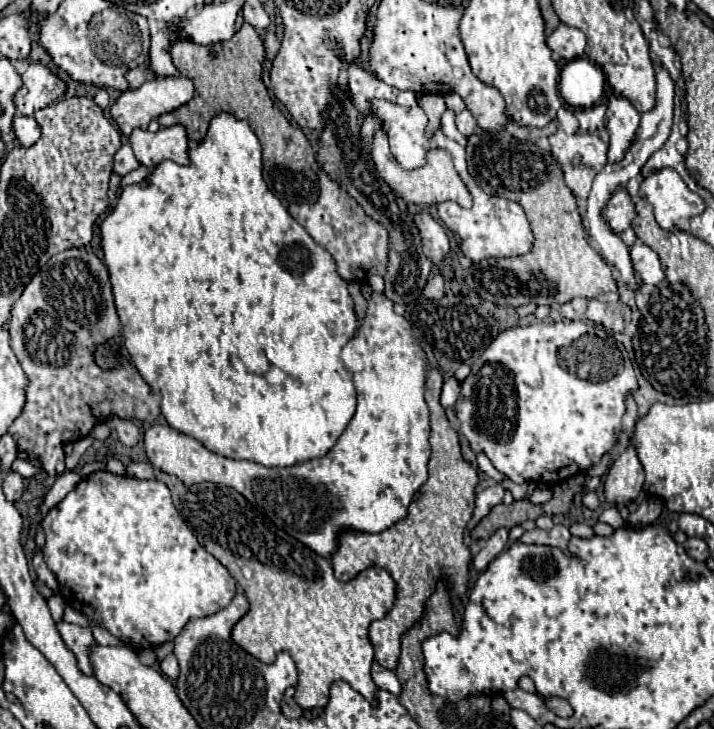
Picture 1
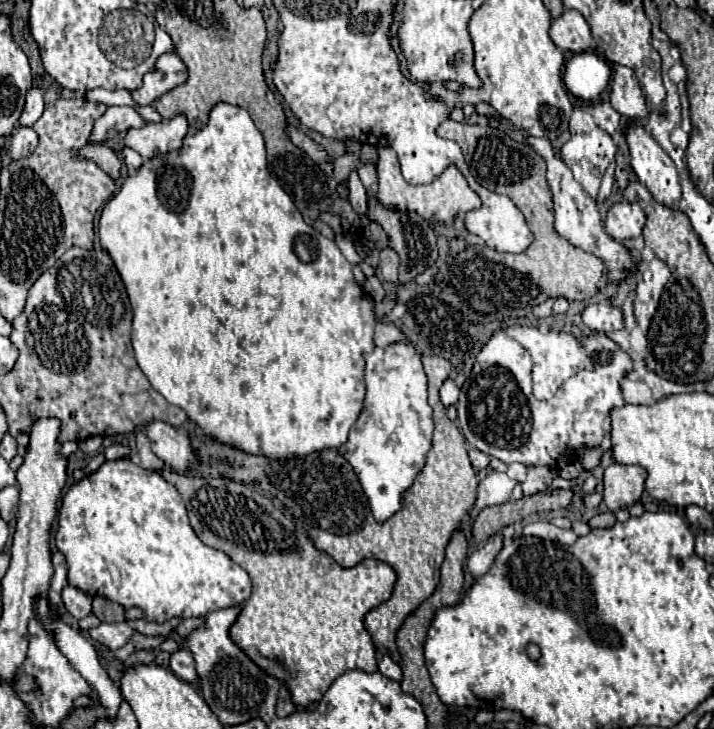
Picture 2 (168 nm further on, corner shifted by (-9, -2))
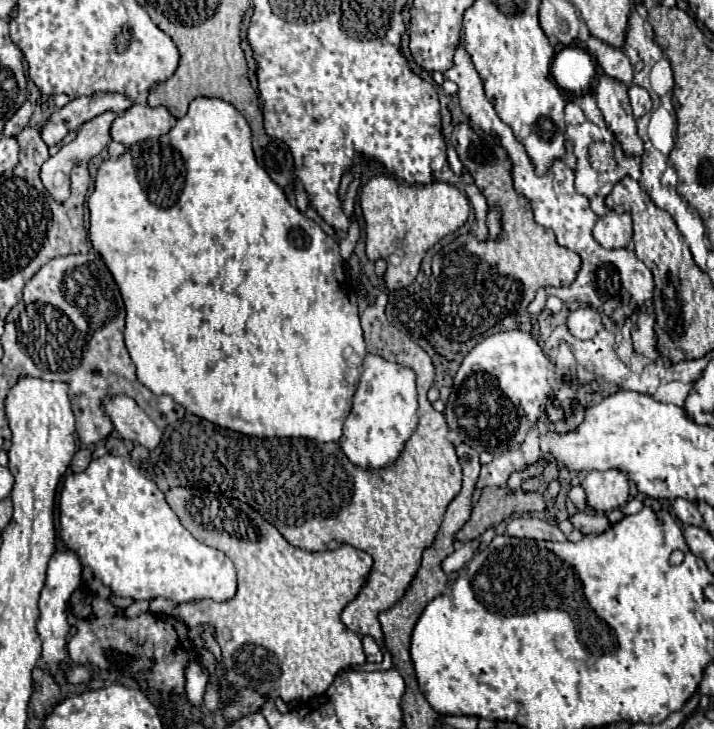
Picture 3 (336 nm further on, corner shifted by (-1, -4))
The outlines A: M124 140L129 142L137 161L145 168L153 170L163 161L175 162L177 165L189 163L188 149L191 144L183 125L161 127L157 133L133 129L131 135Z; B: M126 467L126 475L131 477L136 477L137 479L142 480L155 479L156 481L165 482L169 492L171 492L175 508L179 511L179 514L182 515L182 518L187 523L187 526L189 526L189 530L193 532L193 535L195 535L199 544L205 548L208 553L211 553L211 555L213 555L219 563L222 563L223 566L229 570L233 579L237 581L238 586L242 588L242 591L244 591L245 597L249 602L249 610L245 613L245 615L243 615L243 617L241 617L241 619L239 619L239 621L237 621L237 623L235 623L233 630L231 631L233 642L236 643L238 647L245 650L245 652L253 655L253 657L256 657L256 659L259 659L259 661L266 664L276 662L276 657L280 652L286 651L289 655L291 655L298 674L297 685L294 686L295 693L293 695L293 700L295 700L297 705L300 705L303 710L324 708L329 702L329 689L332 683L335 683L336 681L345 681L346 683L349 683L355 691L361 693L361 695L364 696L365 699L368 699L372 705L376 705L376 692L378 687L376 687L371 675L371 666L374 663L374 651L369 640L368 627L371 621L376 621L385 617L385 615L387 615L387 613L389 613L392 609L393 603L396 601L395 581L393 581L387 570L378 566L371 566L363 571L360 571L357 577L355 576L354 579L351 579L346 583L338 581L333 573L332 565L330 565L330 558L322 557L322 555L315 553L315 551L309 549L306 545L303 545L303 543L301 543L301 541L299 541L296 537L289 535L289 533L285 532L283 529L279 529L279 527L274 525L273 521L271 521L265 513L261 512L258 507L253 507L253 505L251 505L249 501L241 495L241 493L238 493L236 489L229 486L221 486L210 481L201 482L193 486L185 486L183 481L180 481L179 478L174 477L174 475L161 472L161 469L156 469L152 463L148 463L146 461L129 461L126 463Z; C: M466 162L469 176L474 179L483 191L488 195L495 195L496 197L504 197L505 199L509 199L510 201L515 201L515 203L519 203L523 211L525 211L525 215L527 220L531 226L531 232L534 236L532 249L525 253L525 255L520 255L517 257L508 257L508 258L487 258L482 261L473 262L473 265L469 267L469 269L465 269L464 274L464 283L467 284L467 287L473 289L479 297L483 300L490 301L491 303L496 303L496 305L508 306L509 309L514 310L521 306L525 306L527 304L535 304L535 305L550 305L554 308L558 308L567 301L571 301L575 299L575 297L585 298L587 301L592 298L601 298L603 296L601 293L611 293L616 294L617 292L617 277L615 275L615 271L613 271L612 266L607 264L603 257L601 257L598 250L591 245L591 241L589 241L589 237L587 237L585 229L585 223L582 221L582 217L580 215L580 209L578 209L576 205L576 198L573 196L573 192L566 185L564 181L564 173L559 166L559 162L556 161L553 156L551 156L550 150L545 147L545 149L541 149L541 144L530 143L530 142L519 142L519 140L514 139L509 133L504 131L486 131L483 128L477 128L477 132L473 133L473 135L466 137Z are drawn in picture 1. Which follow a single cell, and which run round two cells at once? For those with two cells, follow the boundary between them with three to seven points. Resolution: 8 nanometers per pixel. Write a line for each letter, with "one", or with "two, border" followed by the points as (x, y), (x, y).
A: one
B: one
C: one

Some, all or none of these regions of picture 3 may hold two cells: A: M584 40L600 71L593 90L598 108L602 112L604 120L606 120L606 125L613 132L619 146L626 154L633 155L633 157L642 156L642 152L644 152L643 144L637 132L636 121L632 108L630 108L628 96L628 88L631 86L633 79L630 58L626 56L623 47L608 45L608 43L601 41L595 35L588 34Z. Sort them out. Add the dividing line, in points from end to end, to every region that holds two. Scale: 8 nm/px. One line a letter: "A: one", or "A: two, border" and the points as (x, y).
A: two, border (600, 73), (602, 72), (624, 81), (628, 86)

